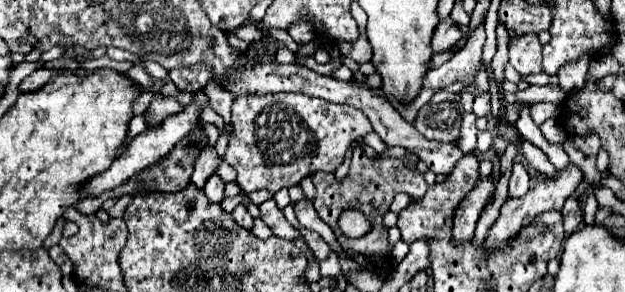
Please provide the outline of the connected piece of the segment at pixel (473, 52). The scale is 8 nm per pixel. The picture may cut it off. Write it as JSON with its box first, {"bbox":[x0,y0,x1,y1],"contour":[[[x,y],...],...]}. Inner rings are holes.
{"bbox":[424,19,486,91],"contour":[[[482,19],[480,25],[472,31],[470,41],[450,61],[446,61],[444,65],[428,71],[426,81],[424,81],[424,89],[430,87],[430,89],[438,91],[438,89],[442,89],[442,87],[446,87],[450,83],[464,81],[464,83],[468,83],[470,91],[476,91],[474,85],[472,85],[472,79],[478,73],[476,67],[482,61],[482,45],[484,45],[484,41],[486,41],[486,31],[484,31],[484,19]]]}

